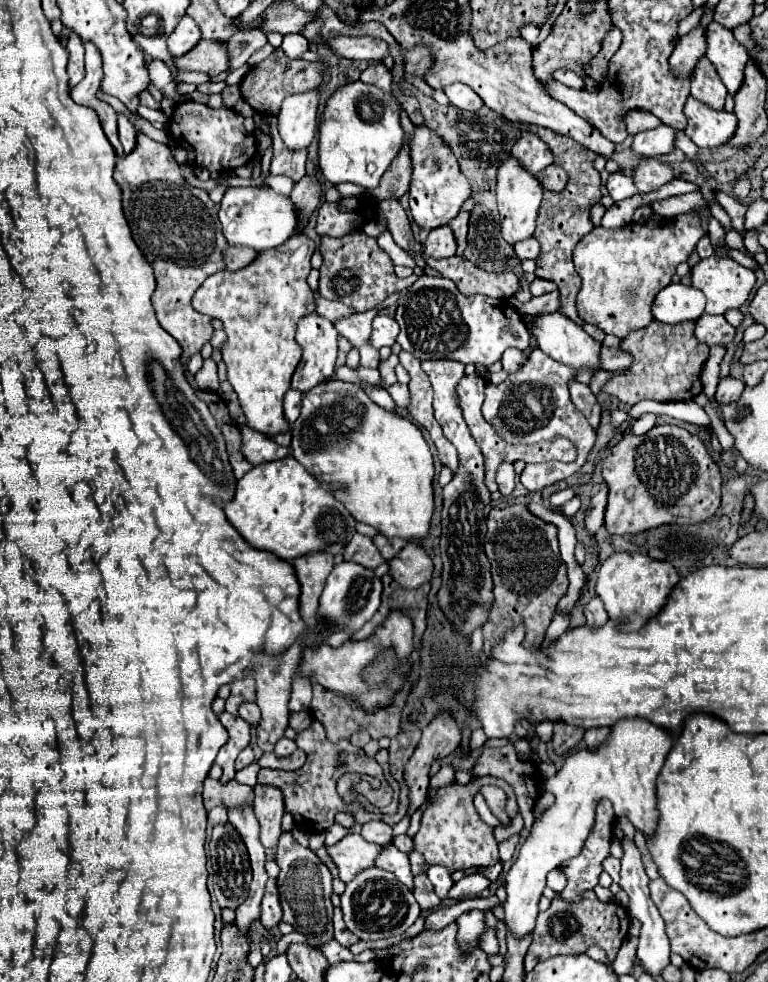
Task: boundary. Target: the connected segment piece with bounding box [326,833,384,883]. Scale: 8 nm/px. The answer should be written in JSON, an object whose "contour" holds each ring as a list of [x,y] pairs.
{"contour":[[[352,833],[352,835],[346,835],[342,841],[338,841],[336,845],[326,847],[326,849],[340,871],[340,879],[346,883],[346,881],[352,881],[356,873],[374,867],[374,861],[380,849],[384,849],[384,845],[372,845],[364,841],[362,835]]]}

